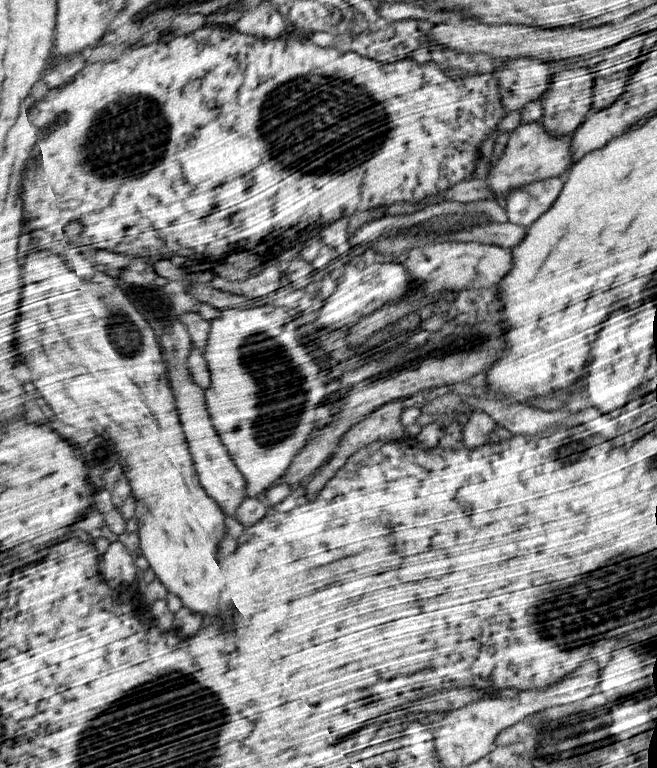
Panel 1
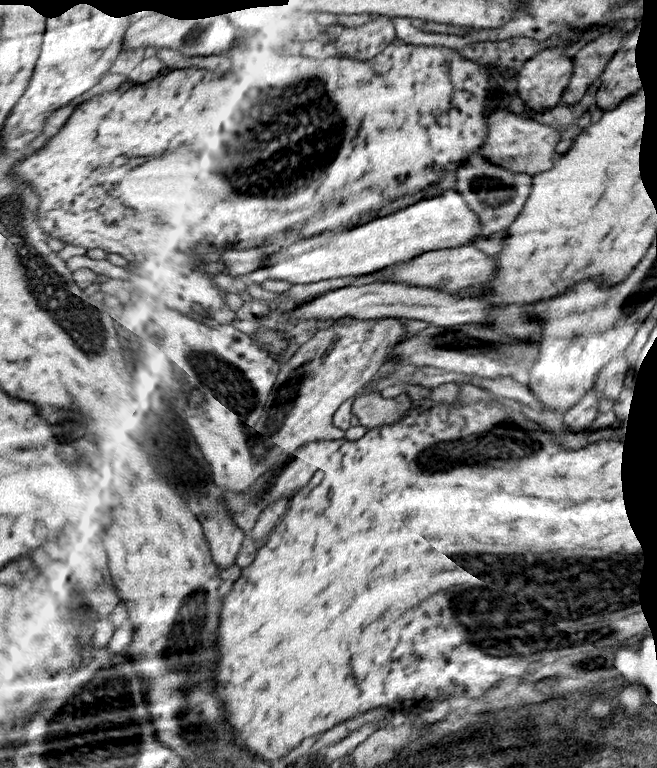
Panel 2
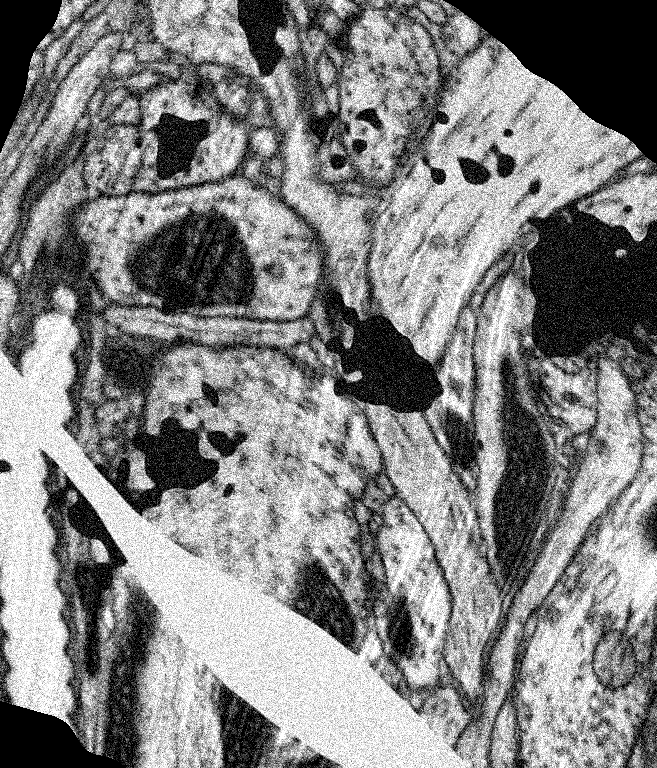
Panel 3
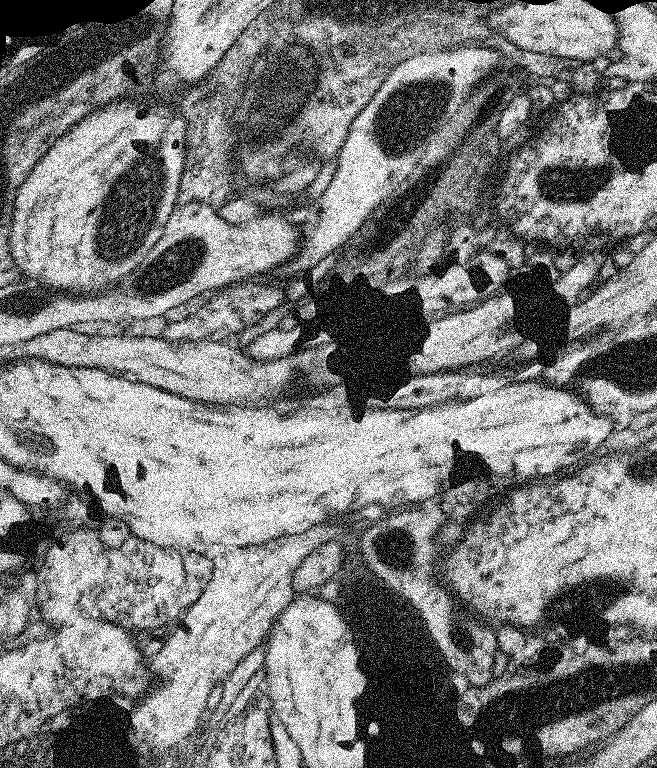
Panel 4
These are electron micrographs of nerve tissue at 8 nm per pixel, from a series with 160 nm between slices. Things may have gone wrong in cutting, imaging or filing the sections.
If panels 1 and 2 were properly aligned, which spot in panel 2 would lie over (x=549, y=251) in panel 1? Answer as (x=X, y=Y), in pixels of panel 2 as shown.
(x=513, y=258)

